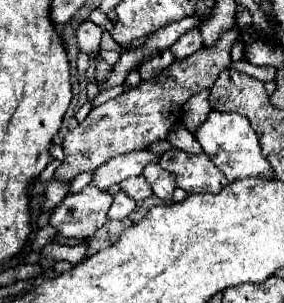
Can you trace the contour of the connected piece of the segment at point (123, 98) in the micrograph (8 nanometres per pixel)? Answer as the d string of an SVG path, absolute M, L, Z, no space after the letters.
M233 25L233 29L223 33L223 37L219 37L213 47L203 47L197 53L175 61L161 75L143 81L139 87L129 89L119 97L91 109L87 119L65 135L65 161L57 169L57 179L71 181L83 171L95 171L111 157L125 155L135 149L147 149L149 145L167 139L169 129L179 123L181 107L189 101L189 97L203 89L211 89L219 73L231 65L229 51L239 37L239 27Z

